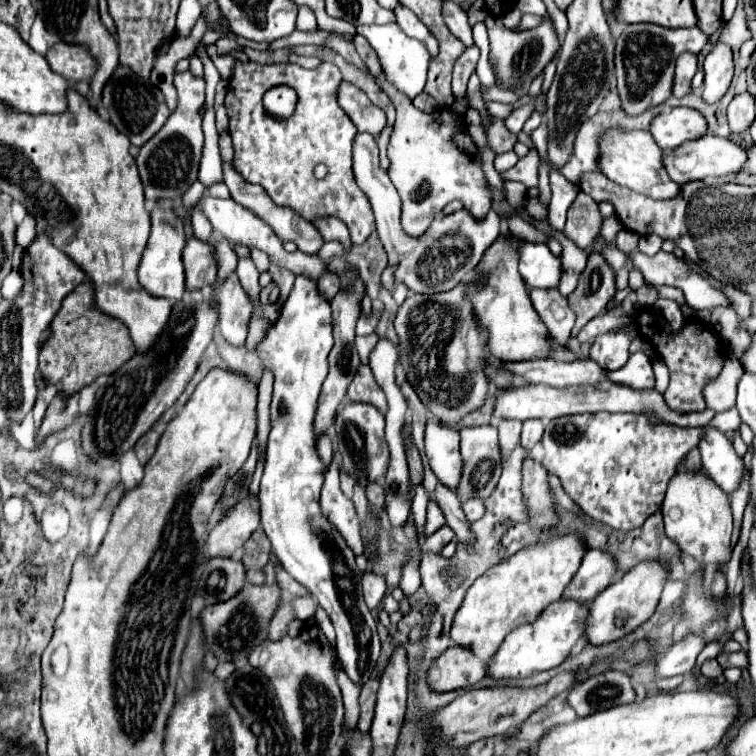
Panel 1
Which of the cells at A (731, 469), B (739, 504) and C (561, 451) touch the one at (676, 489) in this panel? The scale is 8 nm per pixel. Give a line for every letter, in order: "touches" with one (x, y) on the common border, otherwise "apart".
A: touches (717, 484)
B: touches (732, 522)
C: touches (666, 490)

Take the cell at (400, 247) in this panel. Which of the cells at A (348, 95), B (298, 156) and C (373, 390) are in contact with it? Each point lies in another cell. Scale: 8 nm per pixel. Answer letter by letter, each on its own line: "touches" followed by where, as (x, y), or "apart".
A: touches (368, 133)
B: touches (358, 184)
C: apart

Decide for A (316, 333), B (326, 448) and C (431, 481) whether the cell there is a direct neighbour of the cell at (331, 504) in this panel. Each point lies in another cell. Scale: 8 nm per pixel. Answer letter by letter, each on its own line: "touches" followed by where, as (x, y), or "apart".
A: touches (330, 522)
B: touches (329, 465)
C: apart

